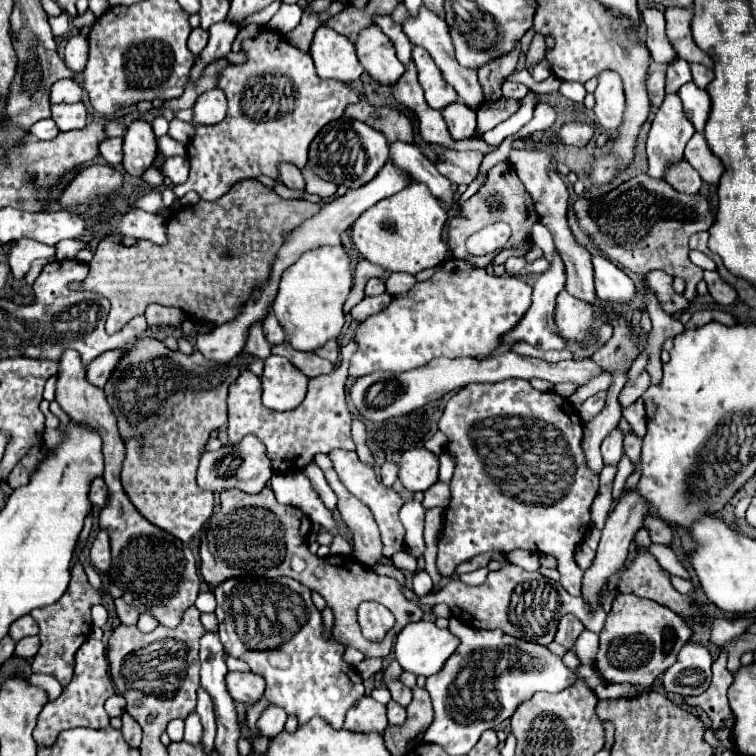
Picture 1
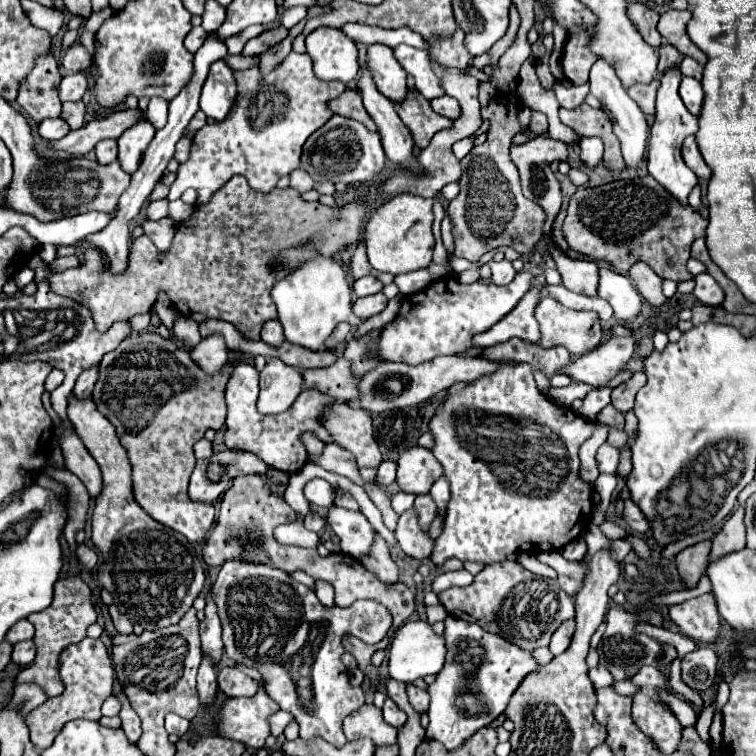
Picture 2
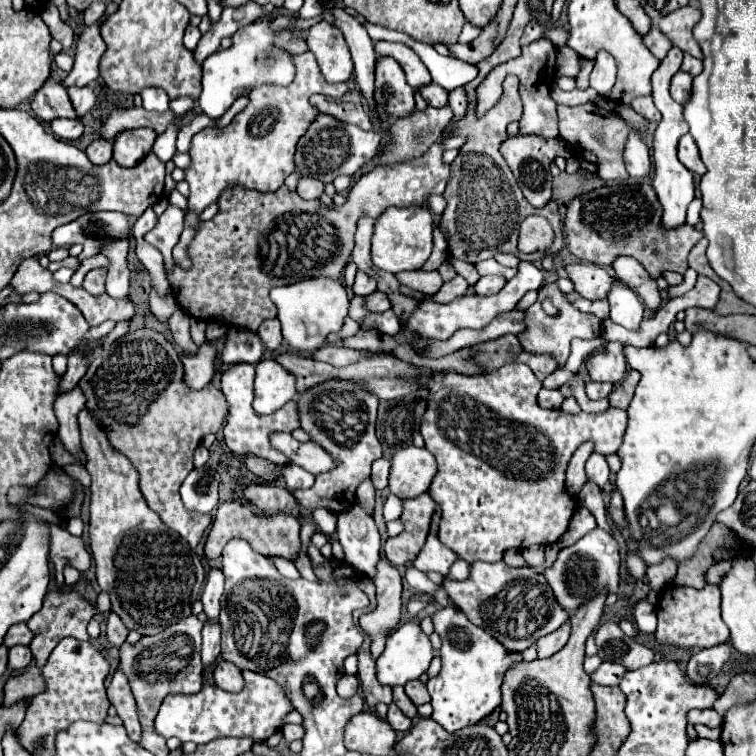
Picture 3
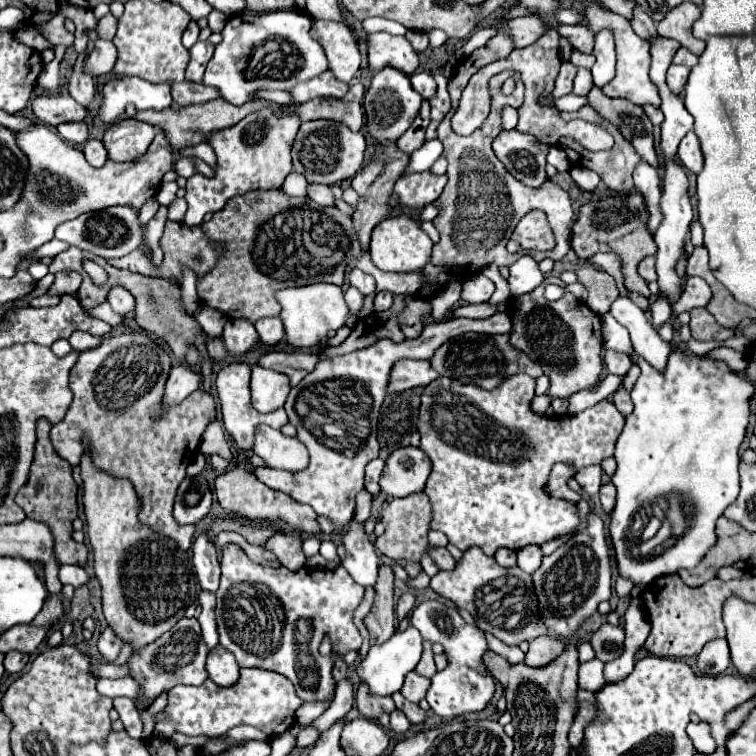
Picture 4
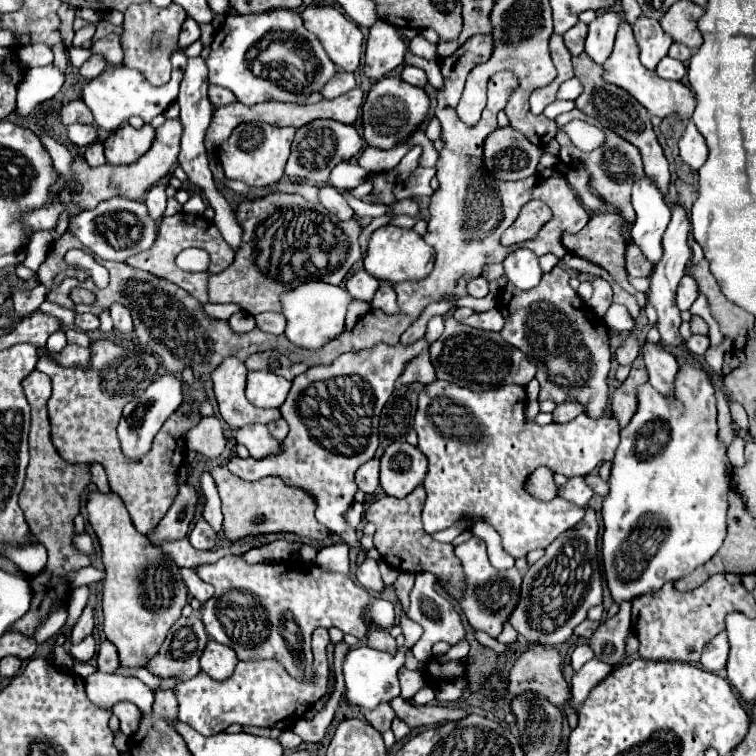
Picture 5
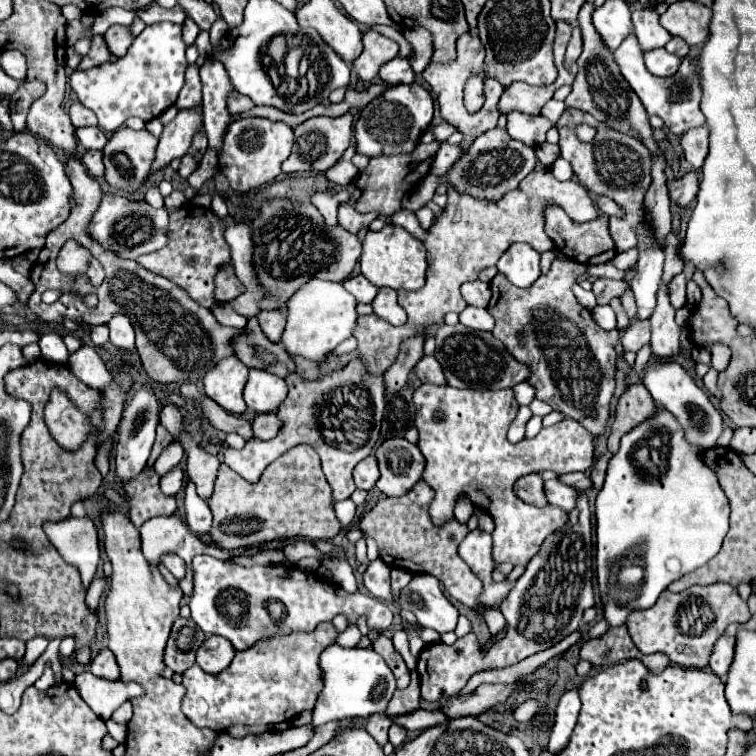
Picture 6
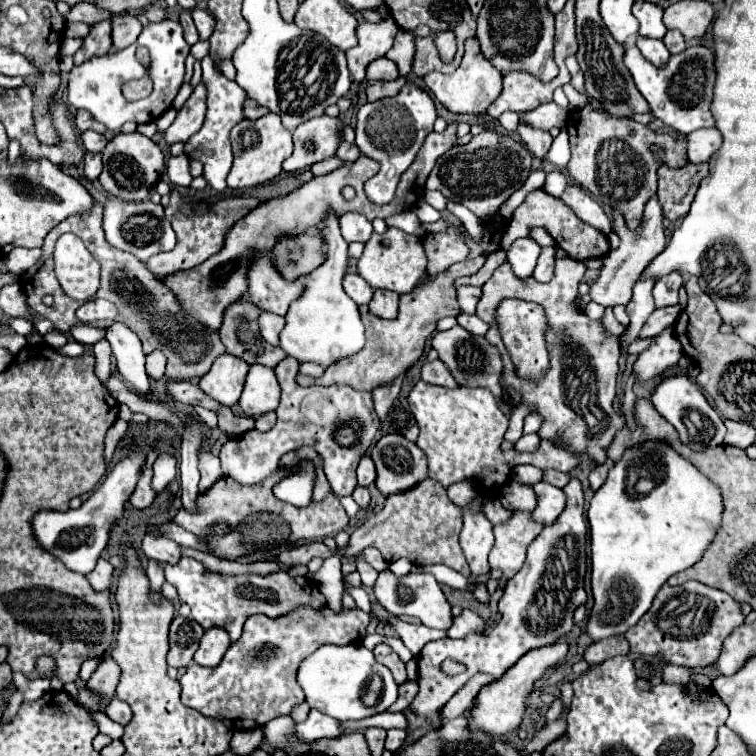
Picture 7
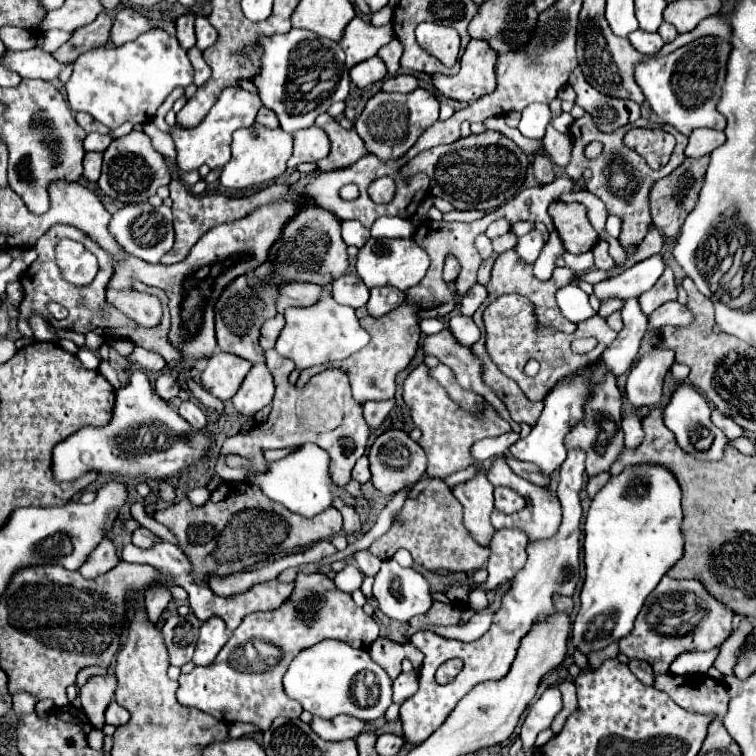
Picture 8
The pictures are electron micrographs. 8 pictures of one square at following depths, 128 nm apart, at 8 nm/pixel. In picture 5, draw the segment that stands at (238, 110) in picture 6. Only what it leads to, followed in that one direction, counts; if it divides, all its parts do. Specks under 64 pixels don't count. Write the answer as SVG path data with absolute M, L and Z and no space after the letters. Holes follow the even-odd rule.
M210 86L208 98L214 106L228 106L228 104L238 102L238 98L228 88L220 88L220 86Z

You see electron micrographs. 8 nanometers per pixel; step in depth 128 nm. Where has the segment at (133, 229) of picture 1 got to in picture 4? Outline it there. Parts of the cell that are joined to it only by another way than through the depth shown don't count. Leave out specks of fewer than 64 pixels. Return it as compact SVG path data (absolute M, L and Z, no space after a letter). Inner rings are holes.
M176 198L172 204L170 204L170 210L168 210L168 220L176 220L180 222L186 214L186 200L184 198Z

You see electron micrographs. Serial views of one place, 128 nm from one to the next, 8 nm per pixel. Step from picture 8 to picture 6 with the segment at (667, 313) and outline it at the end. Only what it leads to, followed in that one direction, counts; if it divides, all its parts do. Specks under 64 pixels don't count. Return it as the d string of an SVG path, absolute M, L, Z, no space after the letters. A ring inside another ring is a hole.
M634 320L622 334L622 346L624 350L634 350L638 352L642 346L650 342L650 320Z

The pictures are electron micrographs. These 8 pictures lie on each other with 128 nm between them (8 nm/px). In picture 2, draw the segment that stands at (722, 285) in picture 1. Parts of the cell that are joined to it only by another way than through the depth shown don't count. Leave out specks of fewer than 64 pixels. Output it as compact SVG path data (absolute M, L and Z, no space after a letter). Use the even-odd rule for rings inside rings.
M708 272L698 274L694 280L696 280L696 288L692 294L696 296L698 302L702 302L706 306L720 306L722 304L724 292Z

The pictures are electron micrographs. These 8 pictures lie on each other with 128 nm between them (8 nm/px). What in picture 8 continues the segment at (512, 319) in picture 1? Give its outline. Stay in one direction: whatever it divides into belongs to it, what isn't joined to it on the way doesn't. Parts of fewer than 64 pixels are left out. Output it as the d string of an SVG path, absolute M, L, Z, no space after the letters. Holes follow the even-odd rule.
M534 228L528 236L518 238L516 252L520 254L522 260L526 260L528 264L534 264L534 260L538 258L542 246L544 246L544 234L542 234L538 228Z

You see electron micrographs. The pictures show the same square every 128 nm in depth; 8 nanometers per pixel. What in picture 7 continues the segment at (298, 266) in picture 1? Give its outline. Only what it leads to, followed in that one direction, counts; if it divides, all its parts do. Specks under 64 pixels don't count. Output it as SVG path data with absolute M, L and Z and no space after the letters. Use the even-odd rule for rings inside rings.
M328 216L328 220L324 222L324 236L328 240L328 256L324 264L310 274L304 294L290 304L286 314L286 326L280 334L280 348L298 362L316 362L326 368L346 356L360 352L366 342L366 336L358 306L348 298L342 288L342 278L348 260L348 244L340 236L338 216Z

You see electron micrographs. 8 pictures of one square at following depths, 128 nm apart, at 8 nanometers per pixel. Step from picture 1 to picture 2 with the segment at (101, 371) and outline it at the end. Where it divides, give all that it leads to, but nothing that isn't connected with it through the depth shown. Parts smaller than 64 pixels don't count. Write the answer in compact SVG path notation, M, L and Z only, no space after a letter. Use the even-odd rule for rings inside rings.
M92 366L90 370L84 370L84 372L78 376L76 386L74 386L74 396L76 396L78 400L90 396L92 386L94 386L94 382L96 382L96 374L98 374L98 368Z

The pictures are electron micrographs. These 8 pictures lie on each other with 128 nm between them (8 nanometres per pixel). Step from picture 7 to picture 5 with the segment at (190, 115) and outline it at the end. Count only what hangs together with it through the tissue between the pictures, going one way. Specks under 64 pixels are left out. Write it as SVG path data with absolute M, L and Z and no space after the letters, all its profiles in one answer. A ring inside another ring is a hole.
M168 118L158 130L156 130L156 138L152 148L132 166L110 166L104 164L100 168L90 168L84 160L74 158L72 164L72 172L74 172L74 180L70 184L70 192L72 192L72 200L68 206L70 216L76 214L78 210L86 210L86 208L96 208L96 204L100 200L108 200L112 196L124 196L130 200L142 200L142 196L146 194L146 190L156 184L160 178L168 176L172 166L178 160L180 154L180 140L182 140L182 122L180 118Z

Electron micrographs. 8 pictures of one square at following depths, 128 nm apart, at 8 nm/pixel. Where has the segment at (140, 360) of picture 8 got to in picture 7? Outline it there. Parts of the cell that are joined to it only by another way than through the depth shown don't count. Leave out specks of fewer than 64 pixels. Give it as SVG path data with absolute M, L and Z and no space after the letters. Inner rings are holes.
M160 350L146 354L146 372L150 378L162 380L164 378L164 366L166 366L166 356Z

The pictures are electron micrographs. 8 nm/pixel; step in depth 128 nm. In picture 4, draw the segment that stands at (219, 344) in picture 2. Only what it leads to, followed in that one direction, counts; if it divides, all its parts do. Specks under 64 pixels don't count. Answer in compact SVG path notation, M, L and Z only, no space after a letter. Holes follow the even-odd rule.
M182 364L174 366L170 370L168 382L164 386L164 394L162 394L164 404L162 406L164 408L176 406L198 388L200 388L200 376L194 370L190 370L188 366L182 366Z

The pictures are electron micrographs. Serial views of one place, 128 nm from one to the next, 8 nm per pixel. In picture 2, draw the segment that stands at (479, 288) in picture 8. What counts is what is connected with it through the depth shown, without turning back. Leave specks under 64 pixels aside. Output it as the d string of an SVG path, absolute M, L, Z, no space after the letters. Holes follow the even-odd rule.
M500 260L500 262L490 262L490 268L492 268L492 278L490 278L490 282L492 284L496 284L496 286L506 286L508 282L512 282L512 278L514 278L514 268L512 268L512 264L508 262L508 260Z

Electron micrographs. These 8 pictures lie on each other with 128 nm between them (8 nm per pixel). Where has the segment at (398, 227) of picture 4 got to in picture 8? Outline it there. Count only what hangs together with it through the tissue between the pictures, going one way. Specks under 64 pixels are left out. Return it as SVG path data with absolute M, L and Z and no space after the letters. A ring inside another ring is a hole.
M370 238L360 248L358 260L356 260L356 272L368 288L392 286L402 292L416 286L426 276L428 266L430 266L428 254L412 238L408 238L408 240L406 238Z

